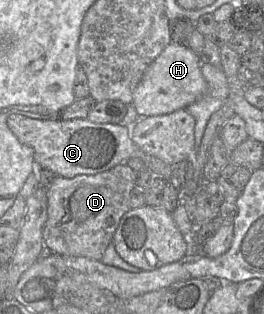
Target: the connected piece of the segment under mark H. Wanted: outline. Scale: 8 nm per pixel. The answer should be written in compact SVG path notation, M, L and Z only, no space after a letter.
M170 42L148 66L133 92L132 105L139 116L154 116L185 109L207 91L199 55L189 47Z

